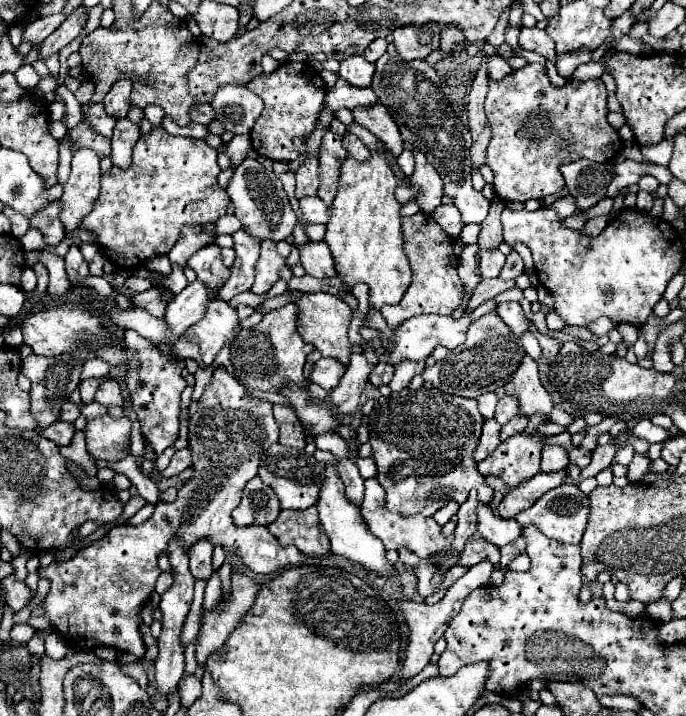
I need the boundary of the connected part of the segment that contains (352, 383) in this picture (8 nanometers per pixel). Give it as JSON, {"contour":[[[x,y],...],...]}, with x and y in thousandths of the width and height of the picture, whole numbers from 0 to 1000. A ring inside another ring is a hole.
{"contour":[[[515,492],[506,520],[500,522],[494,539],[480,550],[483,564],[494,578],[515,578],[523,570],[523,553],[535,536],[535,528],[547,508],[538,508],[529,492]]]}

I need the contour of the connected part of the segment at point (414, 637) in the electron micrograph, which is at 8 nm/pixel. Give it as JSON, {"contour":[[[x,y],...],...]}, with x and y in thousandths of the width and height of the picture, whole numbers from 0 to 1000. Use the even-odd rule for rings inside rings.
{"contour":[[[707,779],[701,782],[698,788],[687,791],[652,827],[649,832],[634,844],[634,846],[622,846],[622,844],[605,844],[605,841],[596,841],[585,832],[585,852],[590,858],[590,869],[596,872],[599,877],[599,888],[596,888],[596,905],[590,911],[590,930],[587,930],[587,947],[599,947],[605,941],[611,941],[628,922],[631,916],[631,902],[634,897],[649,885],[652,880],[652,872],[657,869],[657,863],[672,852],[678,835],[692,824],[692,821],[701,821],[701,818],[710,818],[713,816],[713,807],[716,807],[716,799],[719,799],[719,788]]]}

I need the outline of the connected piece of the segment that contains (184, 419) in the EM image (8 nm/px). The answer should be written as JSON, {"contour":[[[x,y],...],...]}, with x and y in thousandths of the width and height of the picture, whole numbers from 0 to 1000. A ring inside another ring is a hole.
{"contour":[[[274,568],[262,575],[262,599],[258,615],[255,615],[255,626],[270,626],[274,623]]]}

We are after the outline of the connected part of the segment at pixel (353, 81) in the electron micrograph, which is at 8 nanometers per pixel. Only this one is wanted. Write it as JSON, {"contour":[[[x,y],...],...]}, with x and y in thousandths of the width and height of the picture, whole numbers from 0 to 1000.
{"contour":[[[509,78],[506,84],[497,87],[494,95],[494,106],[503,109],[512,120],[523,120],[523,123],[535,123],[541,117],[547,101],[547,89],[535,87],[529,78]]]}

